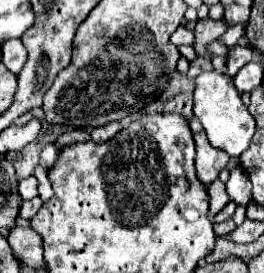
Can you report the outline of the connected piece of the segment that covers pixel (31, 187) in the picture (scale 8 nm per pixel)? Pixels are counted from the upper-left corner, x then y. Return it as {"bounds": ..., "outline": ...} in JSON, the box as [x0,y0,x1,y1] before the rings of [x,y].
{"bounds":[18,177,38,199],"outline":[[[28,177],[28,179],[24,179],[24,181],[18,183],[18,193],[20,193],[22,199],[32,199],[32,197],[38,195],[36,187],[38,187],[36,177]]]}

